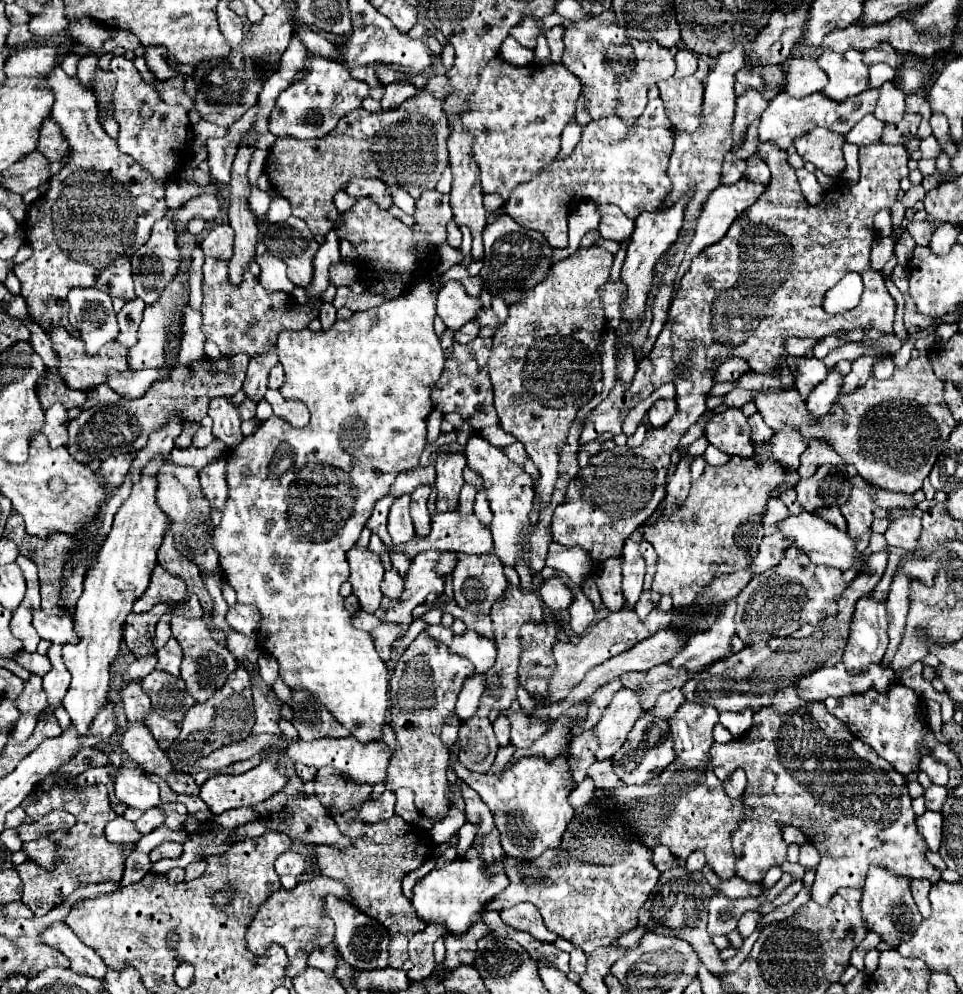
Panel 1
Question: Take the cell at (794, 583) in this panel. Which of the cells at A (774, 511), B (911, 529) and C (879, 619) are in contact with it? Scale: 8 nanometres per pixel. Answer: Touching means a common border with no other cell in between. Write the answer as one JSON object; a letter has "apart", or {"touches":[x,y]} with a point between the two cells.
{"A":"apart","B":"apart","C":"apart"}

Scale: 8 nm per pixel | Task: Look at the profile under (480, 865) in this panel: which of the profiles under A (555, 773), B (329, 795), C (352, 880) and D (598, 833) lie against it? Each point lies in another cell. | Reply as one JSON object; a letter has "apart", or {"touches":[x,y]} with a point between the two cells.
{"A":{"touches":[500,841]},"B":"apart","C":{"touches":[416,912]},"D":{"touches":[500,891]}}

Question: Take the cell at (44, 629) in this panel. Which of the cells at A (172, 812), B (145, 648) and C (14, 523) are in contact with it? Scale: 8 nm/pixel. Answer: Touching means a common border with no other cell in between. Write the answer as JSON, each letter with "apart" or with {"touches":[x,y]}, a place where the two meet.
{"A":"apart","B":"apart","C":{"touches":[50,614]}}

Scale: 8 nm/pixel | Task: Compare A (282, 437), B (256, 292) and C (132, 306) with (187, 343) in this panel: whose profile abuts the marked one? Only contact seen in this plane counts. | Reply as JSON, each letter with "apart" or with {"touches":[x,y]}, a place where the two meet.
{"A":"apart","B":{"touches":[202,326]},"C":"apart"}

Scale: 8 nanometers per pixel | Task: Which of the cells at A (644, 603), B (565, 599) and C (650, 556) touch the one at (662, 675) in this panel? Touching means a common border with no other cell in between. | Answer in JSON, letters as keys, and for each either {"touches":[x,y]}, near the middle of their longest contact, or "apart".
{"A":"apart","B":"apart","C":"apart"}

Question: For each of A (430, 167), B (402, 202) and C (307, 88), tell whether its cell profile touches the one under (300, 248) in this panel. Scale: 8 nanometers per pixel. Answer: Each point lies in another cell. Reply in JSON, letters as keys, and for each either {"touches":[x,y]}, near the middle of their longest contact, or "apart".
{"A":{"touches":[304,222]},"B":"apart","C":"apart"}

